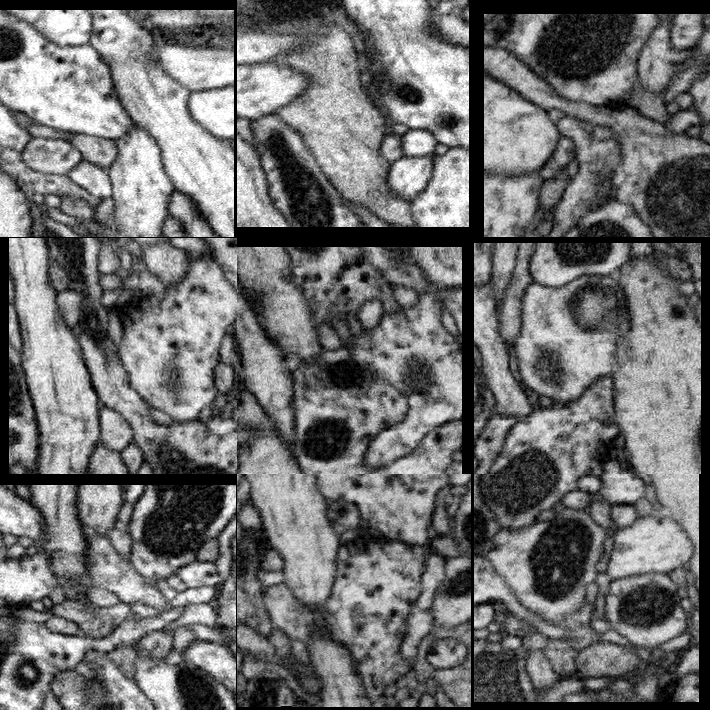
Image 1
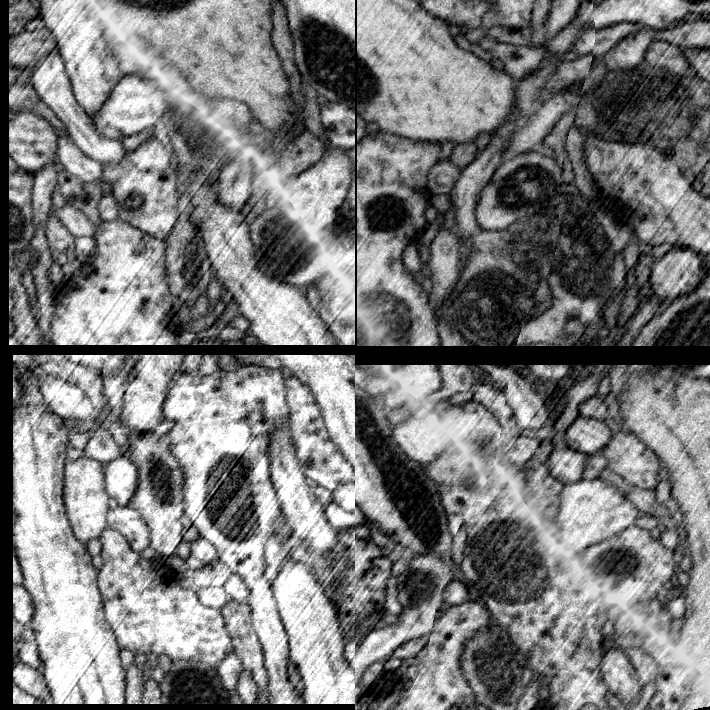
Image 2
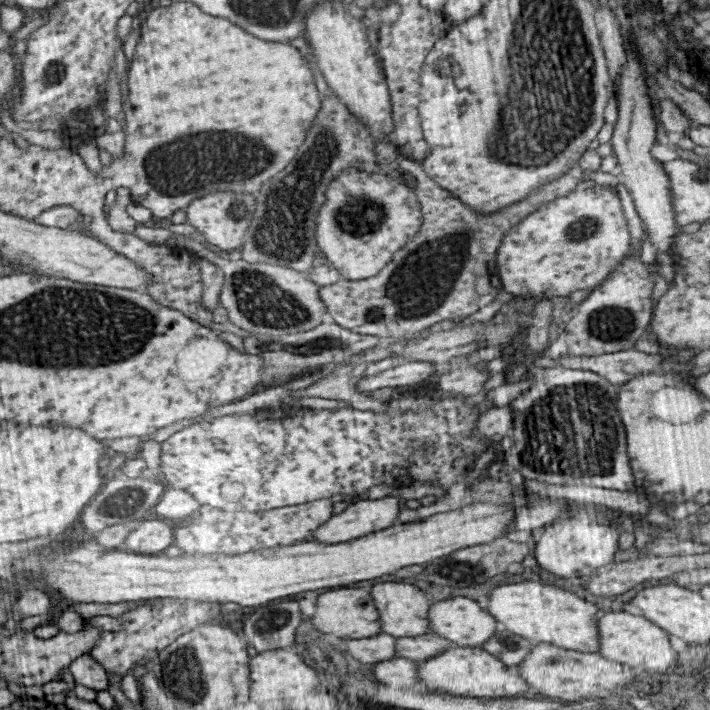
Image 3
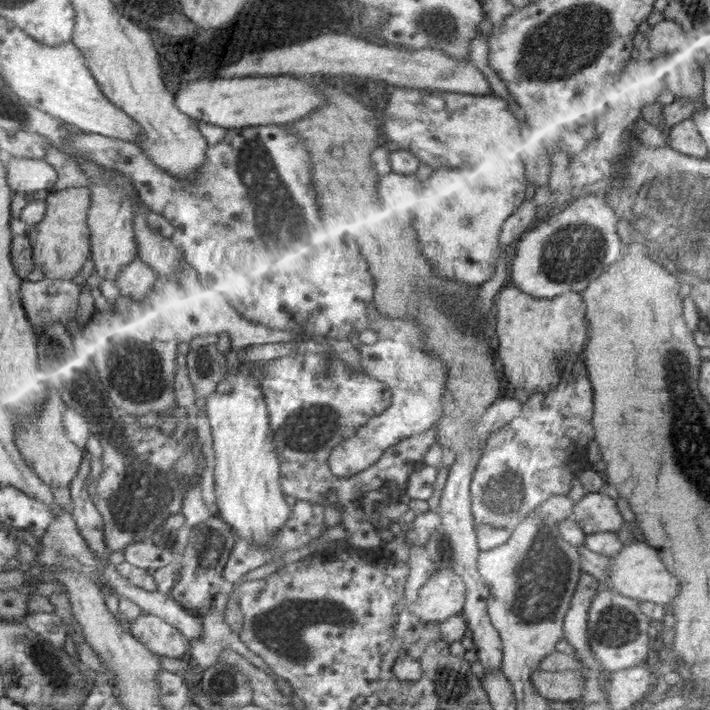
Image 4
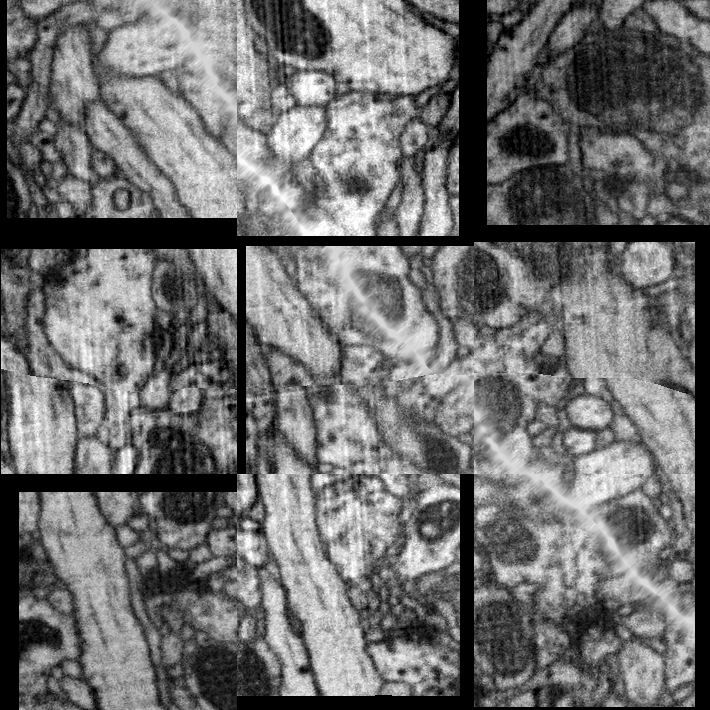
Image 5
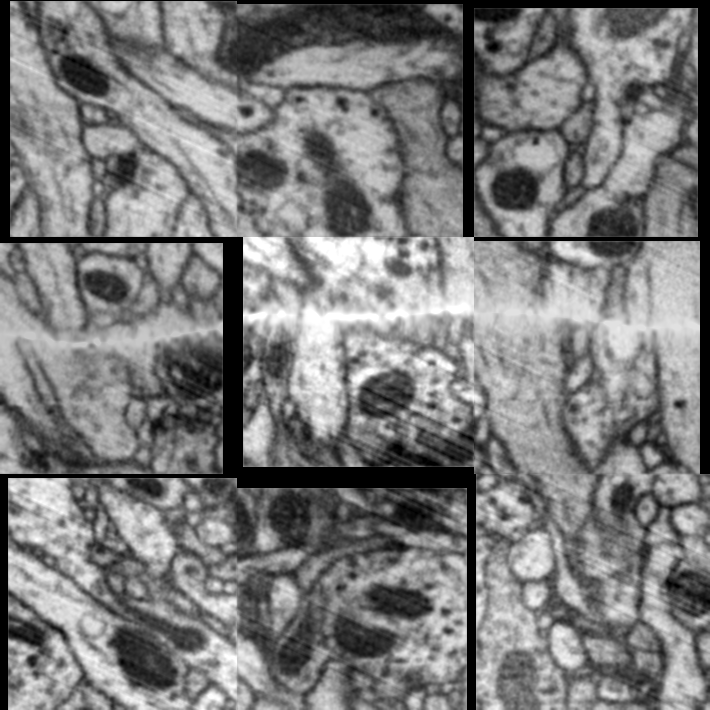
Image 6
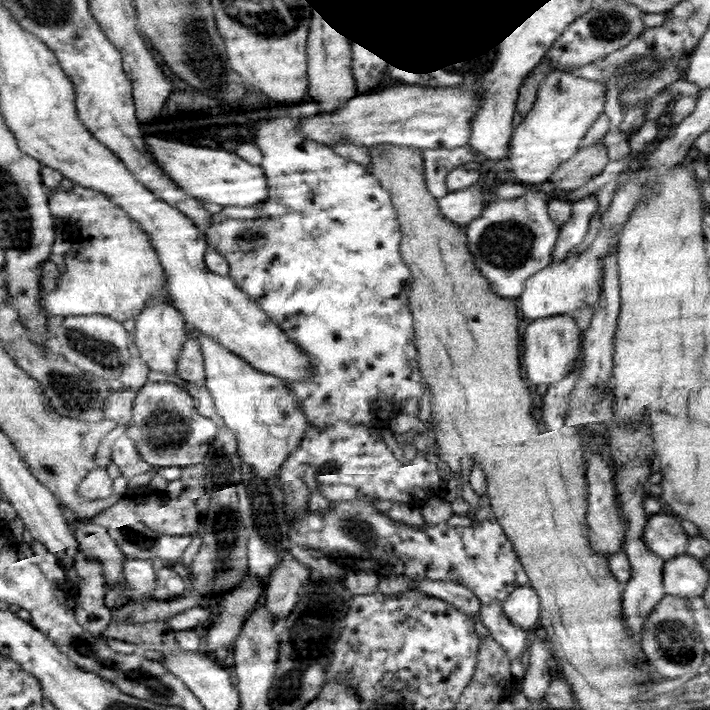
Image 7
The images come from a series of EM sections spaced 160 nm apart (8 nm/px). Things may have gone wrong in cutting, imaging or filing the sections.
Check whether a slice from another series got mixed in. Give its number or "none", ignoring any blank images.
3

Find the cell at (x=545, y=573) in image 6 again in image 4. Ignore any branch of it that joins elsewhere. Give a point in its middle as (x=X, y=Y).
(x=444, y=594)

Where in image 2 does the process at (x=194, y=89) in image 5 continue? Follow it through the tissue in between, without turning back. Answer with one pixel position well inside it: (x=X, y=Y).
(x=235, y=188)

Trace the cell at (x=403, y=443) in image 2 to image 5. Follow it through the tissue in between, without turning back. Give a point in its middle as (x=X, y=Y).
(x=457, y=414)

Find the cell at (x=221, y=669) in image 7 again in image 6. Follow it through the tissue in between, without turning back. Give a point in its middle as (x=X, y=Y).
(x=247, y=658)

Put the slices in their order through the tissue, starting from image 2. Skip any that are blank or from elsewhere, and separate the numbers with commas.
2, 5, 1, 4, 6, 7

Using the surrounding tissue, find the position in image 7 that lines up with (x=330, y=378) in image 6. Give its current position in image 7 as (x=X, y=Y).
(x=275, y=453)

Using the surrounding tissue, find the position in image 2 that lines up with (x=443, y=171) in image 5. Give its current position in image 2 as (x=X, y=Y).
(x=477, y=205)

